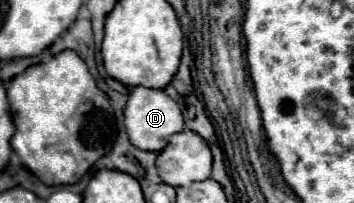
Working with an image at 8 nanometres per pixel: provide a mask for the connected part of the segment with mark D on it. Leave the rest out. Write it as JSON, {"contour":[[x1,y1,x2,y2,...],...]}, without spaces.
{"contour":[[144,86,132,88,128,104,124,108,124,124,130,142,140,150,152,150,152,152,160,152,168,144,168,138,172,134,184,130,180,106,164,90,152,90]]}

